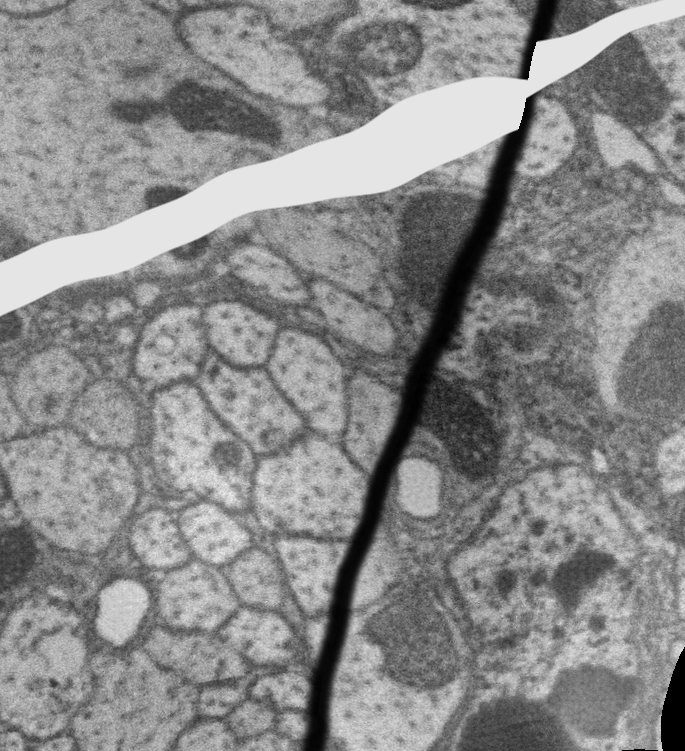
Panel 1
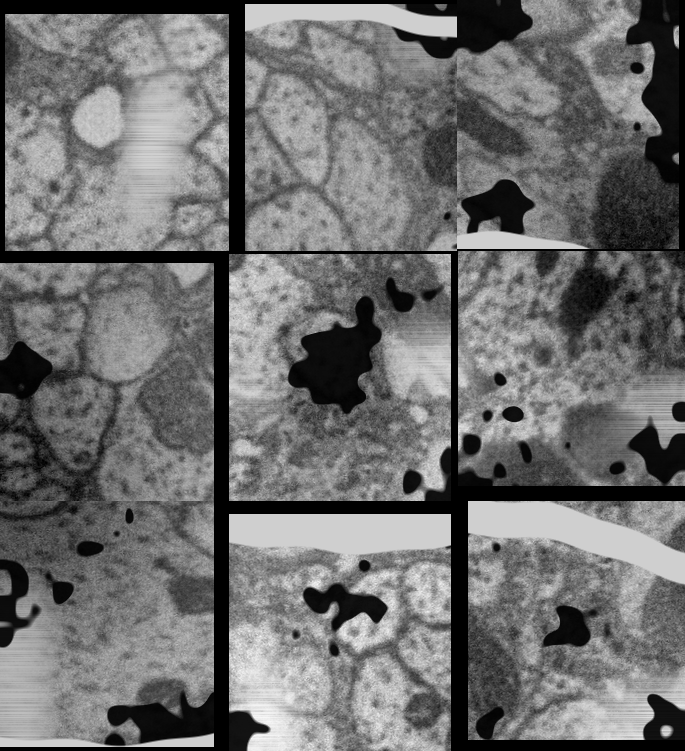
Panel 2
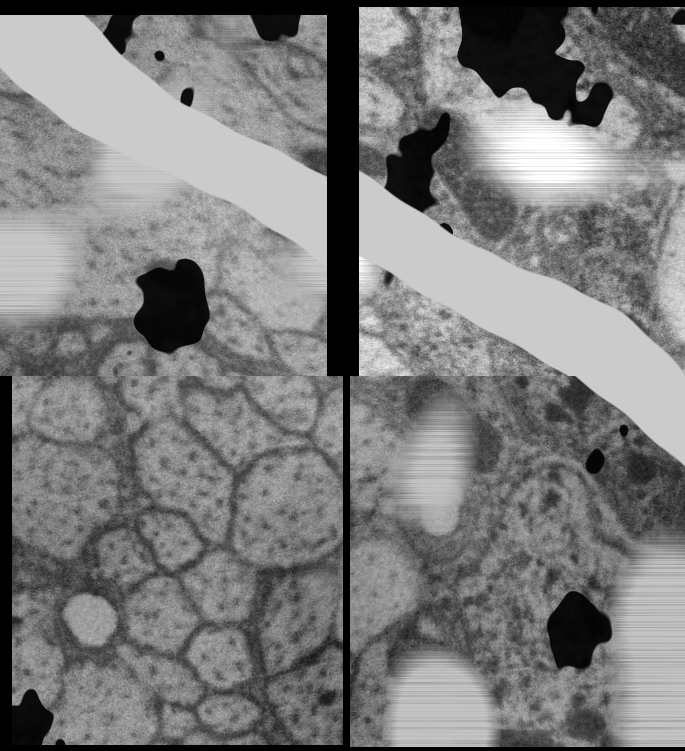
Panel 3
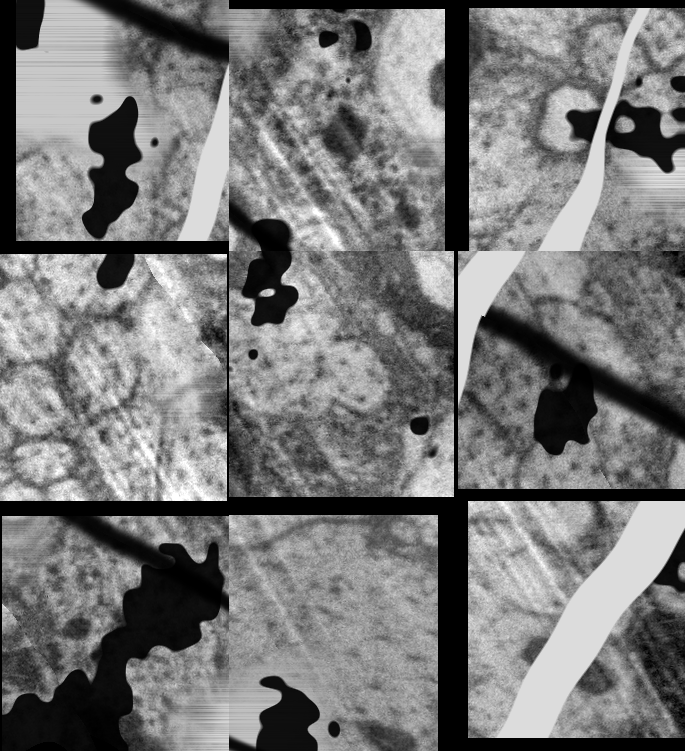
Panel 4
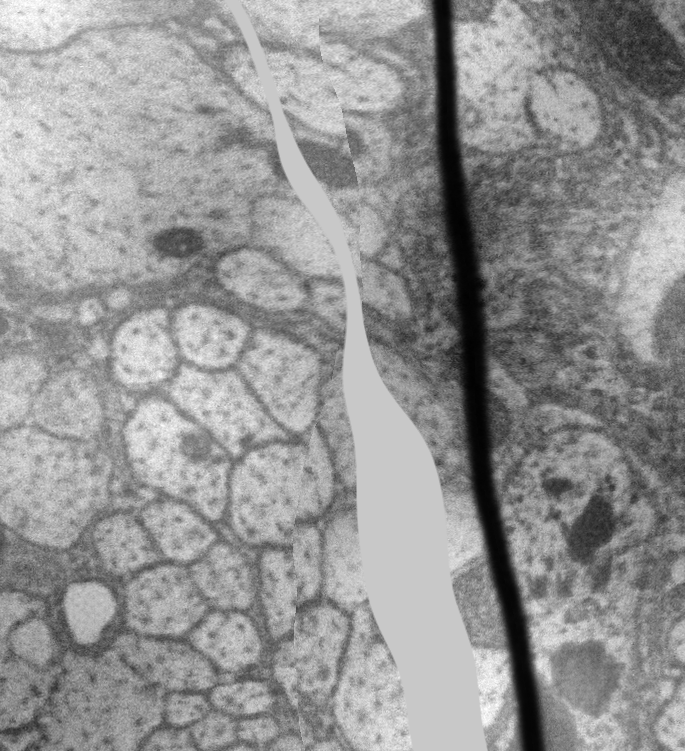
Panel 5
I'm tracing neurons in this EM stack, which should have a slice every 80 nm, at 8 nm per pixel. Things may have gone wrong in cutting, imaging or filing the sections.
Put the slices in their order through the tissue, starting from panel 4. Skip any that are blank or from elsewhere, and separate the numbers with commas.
4, 3, 5, 2, 1

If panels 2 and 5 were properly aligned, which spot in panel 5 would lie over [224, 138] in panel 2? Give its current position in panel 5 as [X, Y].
[219, 627]

